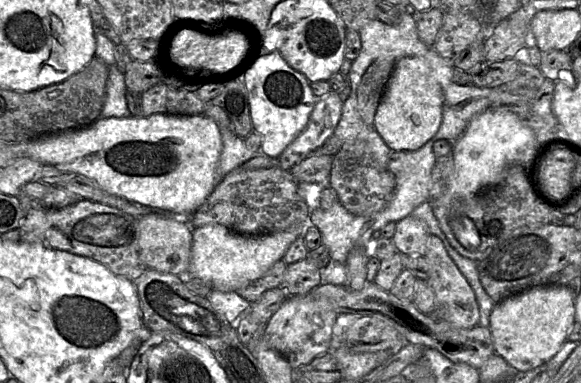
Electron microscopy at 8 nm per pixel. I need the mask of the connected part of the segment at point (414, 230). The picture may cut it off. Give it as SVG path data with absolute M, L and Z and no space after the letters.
M409 215L396 222L392 238L400 254L424 255L428 245L429 232L418 218Z

